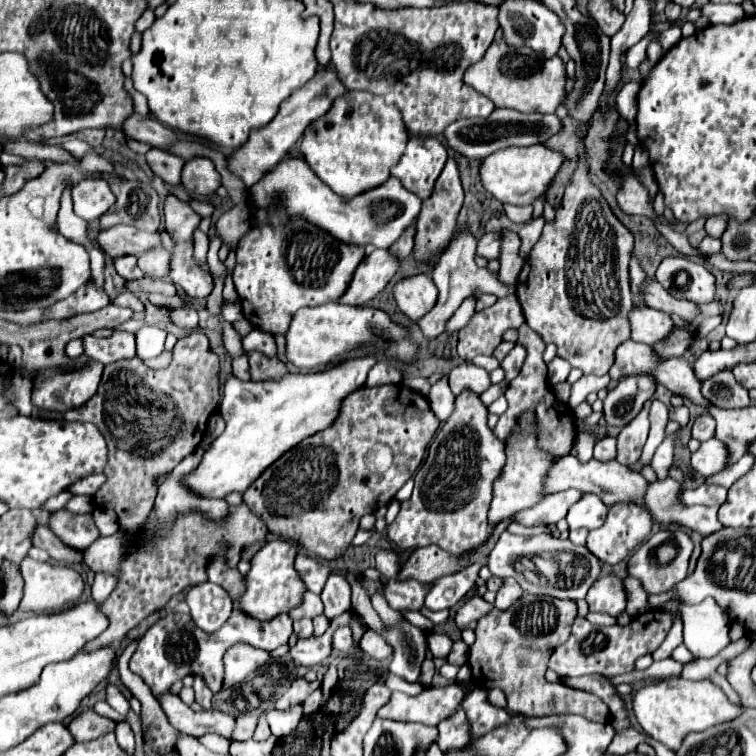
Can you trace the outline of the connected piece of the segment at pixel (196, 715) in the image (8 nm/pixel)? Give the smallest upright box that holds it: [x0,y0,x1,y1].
[160,694,236,738]

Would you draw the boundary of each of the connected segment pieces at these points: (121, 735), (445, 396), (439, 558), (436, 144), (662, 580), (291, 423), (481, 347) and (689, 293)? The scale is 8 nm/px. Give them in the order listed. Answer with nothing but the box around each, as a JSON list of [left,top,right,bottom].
[[114,722,134,754],[428,374,454,422],[400,517,512,582],[392,136,448,200],[628,530,692,594],[182,358,374,498],[458,298,524,360],[656,256,716,304]]

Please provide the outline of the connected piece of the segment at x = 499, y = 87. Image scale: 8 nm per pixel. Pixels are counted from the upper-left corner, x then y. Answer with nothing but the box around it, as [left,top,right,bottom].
[464,40,566,112]

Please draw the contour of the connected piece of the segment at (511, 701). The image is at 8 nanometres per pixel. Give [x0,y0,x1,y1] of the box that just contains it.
[468,594,610,722]

